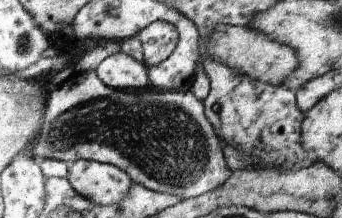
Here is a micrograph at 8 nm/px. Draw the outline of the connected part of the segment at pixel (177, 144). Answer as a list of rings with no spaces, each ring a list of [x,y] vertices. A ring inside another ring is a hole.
[[[88,70],[84,72],[74,72],[72,76],[57,86],[57,88],[47,94],[47,101],[45,106],[42,106],[42,125],[40,126],[40,133],[37,136],[37,144],[32,150],[34,159],[57,159],[65,161],[70,164],[73,161],[99,161],[100,163],[107,163],[124,170],[132,180],[133,183],[144,186],[152,191],[158,193],[165,193],[183,199],[192,199],[209,192],[210,190],[220,187],[230,176],[232,170],[227,166],[224,158],[224,148],[222,146],[221,138],[217,131],[212,127],[209,119],[204,113],[204,104],[197,99],[191,91],[165,90],[161,91],[157,88],[150,87],[141,90],[119,90],[112,89],[110,86],[103,84],[101,79],[96,75],[96,70]],[[199,178],[204,178],[203,184],[197,184]]]

